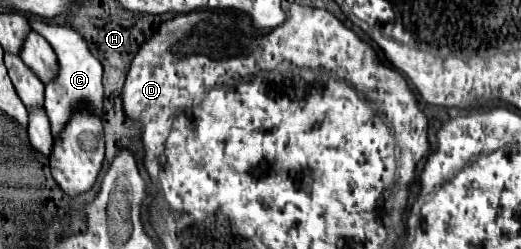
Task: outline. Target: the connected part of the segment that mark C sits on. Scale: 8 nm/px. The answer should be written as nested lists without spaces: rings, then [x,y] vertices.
[[[31,17],[29,25],[33,31],[37,31],[39,35],[43,35],[49,41],[49,45],[53,47],[53,51],[57,55],[57,63],[59,63],[55,79],[51,79],[51,83],[45,83],[45,111],[49,115],[53,135],[57,135],[59,129],[63,127],[63,123],[67,123],[67,119],[69,119],[67,115],[71,113],[71,107],[79,101],[87,101],[91,105],[91,109],[101,115],[103,67],[101,67],[99,59],[95,59],[93,53],[89,51],[89,43],[85,41],[85,37],[71,23],[59,23],[55,19]]]

